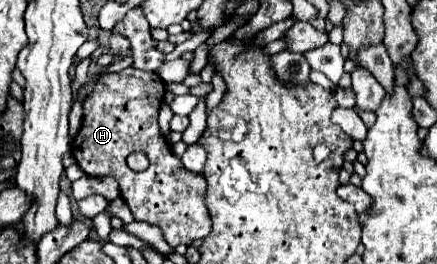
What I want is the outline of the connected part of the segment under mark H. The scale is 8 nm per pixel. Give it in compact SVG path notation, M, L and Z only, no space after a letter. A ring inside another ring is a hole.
M127 67L119 73L111 73L111 75L101 77L97 81L97 85L93 87L91 95L85 97L83 125L71 143L71 153L73 153L75 161L79 163L79 167L87 175L117 179L121 197L129 205L135 221L145 221L149 225L157 225L163 231L163 237L169 243L169 247L177 247L181 243L191 245L195 239L205 239L211 231L211 217L209 217L207 207L205 207L207 183L205 183L203 175L197 175L197 173L183 169L181 159L177 159L169 151L169 143L159 133L157 113L159 113L159 105L163 101L163 95L165 95L165 83L157 73L145 73L145 71ZM133 151L141 151L149 157L149 167L141 173L131 171L125 163L125 159Z

